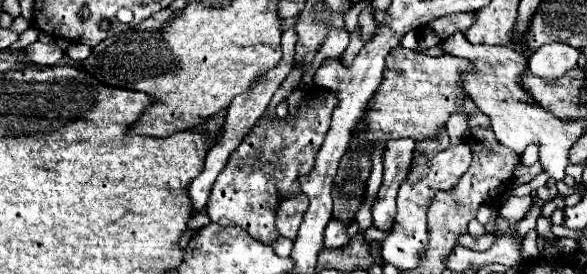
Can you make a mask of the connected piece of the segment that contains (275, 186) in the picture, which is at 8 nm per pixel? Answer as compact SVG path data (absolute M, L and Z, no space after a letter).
M310 87L304 91L304 97L298 103L294 115L284 119L262 117L244 137L244 141L234 149L226 167L218 175L206 205L208 217L224 227L238 225L248 231L250 237L272 245L280 237L274 225L278 205L288 197L300 195L302 189L298 177L308 175L314 169L314 159L330 129L336 101L336 93Z

